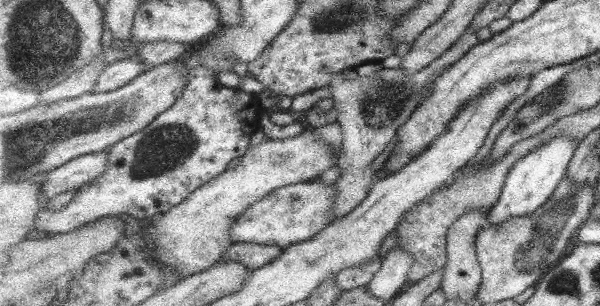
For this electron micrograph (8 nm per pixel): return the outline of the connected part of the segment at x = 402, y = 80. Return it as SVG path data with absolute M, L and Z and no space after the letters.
M473 26L469 27L466 34L441 58L438 58L425 67L421 72L405 72L397 68L383 68L371 76L359 76L355 79L346 79L344 74L335 76L333 82L327 87L333 89L333 100L337 106L338 122L344 128L344 149L339 159L339 166L343 175L336 184L339 188L335 211L331 216L341 220L361 206L369 197L369 193L378 181L378 174L371 164L389 148L389 144L399 135L399 130L409 120L421 103L426 100L429 81L439 73L445 74L455 63L464 58L471 49L481 45L481 38Z

